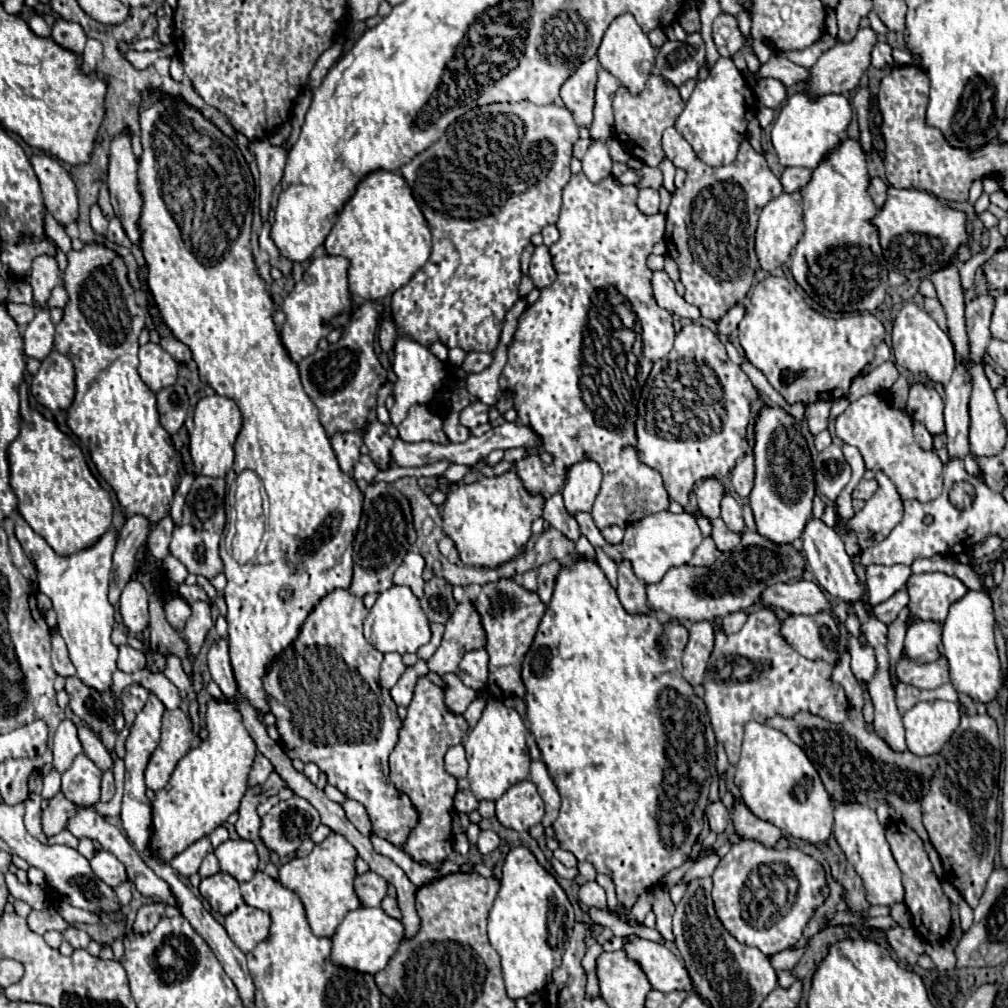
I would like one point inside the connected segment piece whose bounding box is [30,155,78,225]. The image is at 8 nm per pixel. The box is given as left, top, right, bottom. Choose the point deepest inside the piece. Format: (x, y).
(58, 189)

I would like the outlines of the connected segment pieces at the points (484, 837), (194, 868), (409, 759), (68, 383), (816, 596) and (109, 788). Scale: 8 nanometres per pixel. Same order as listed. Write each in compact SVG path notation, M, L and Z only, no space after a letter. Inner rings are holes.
M480 831L480 837L478 837L478 849L480 849L480 853L484 853L484 855L488 855L488 853L492 853L498 845L500 845L500 837L494 833L494 831Z
M202 837L198 839L196 843L192 843L190 847L186 847L182 853L178 853L170 865L180 873L180 875L186 875L190 877L192 873L198 873L198 867L202 863L202 859L212 851L212 845L210 845L210 839L208 837Z
M422 677L414 689L416 703L408 705L408 715L402 721L400 739L390 753L390 779L392 785L410 797L414 809L418 811L418 823L410 831L408 839L402 843L402 851L428 865L444 863L452 849L452 817L454 817L454 795L458 791L456 779L444 769L444 755L452 745L462 743L468 733L468 721L464 715L452 713L444 701L444 691L434 685L428 677Z
M52 351L40 365L38 373L32 379L32 395L38 403L48 407L50 411L68 409L74 397L74 365L72 361Z
M796 581L784 585L772 585L772 589L764 589L764 597L760 597L760 605L784 609L792 615L816 615L822 611L832 611L832 603L826 599L822 589L812 581Z
M110 770L106 771L104 777L102 777L102 797L100 797L100 801L108 803L112 797L114 797L114 776L113 771Z

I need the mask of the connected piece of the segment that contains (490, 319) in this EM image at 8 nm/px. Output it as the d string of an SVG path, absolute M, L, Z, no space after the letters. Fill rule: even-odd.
M530 101L490 103L482 109L470 109L432 147L402 165L400 171L432 231L432 253L428 263L392 295L392 317L400 337L412 335L426 347L432 341L442 341L448 347L458 345L466 353L496 349L504 315L518 299L522 249L544 225L558 221L562 189L572 175L570 157L576 141L578 127L572 113L562 105L534 105ZM542 141L548 141L554 149L552 159L546 157L550 163L546 167L540 165L538 145Z

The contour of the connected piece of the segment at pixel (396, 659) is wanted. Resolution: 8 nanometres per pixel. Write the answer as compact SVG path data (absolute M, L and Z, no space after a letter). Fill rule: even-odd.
M386 653L380 669L380 685L384 689L392 689L404 671L406 671L406 665L402 663L402 657L398 653Z

